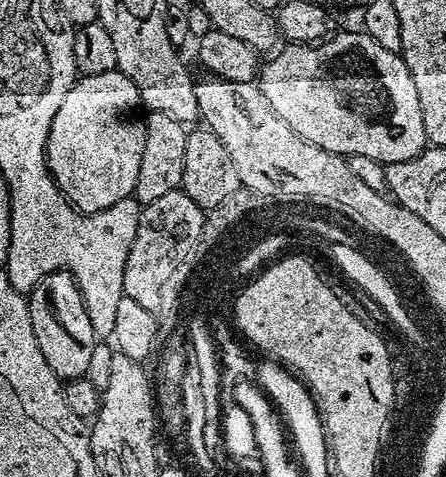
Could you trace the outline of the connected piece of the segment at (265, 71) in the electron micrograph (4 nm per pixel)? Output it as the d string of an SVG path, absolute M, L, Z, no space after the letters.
M361 29L342 31L339 35L334 33L315 44L290 43L284 47L271 54L267 63L265 60L261 64L256 86L261 89L276 117L280 117L292 133L304 137L304 141L309 143L316 140L320 149L333 155L359 155L383 165L415 159L426 150L424 113L420 113L416 81L412 81L412 73L399 52L376 45L376 41Z

